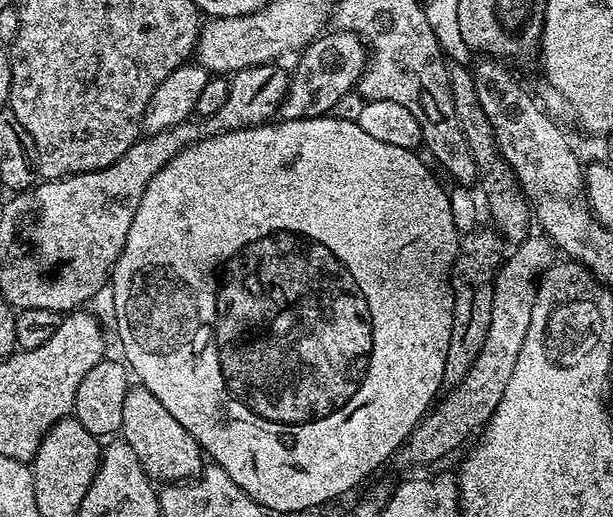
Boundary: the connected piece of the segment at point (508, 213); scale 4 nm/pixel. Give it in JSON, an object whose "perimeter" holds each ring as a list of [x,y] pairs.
{"perimeter":[[[449,61],[448,79],[451,84],[451,94],[454,96],[455,115],[458,116],[459,124],[463,128],[463,134],[466,136],[468,142],[468,147],[475,158],[477,171],[480,175],[480,185],[482,184],[482,188],[486,194],[488,210],[495,222],[493,225],[497,228],[497,231],[501,233],[503,239],[507,243],[509,241],[511,243],[510,245],[517,246],[526,239],[530,228],[528,227],[528,216],[530,220],[529,203],[527,202],[511,167],[509,167],[508,163],[506,163],[499,154],[496,138],[493,134],[493,128],[491,128],[491,124],[486,114],[484,114],[482,106],[480,106],[480,100],[478,100],[473,71],[465,63]]]}

